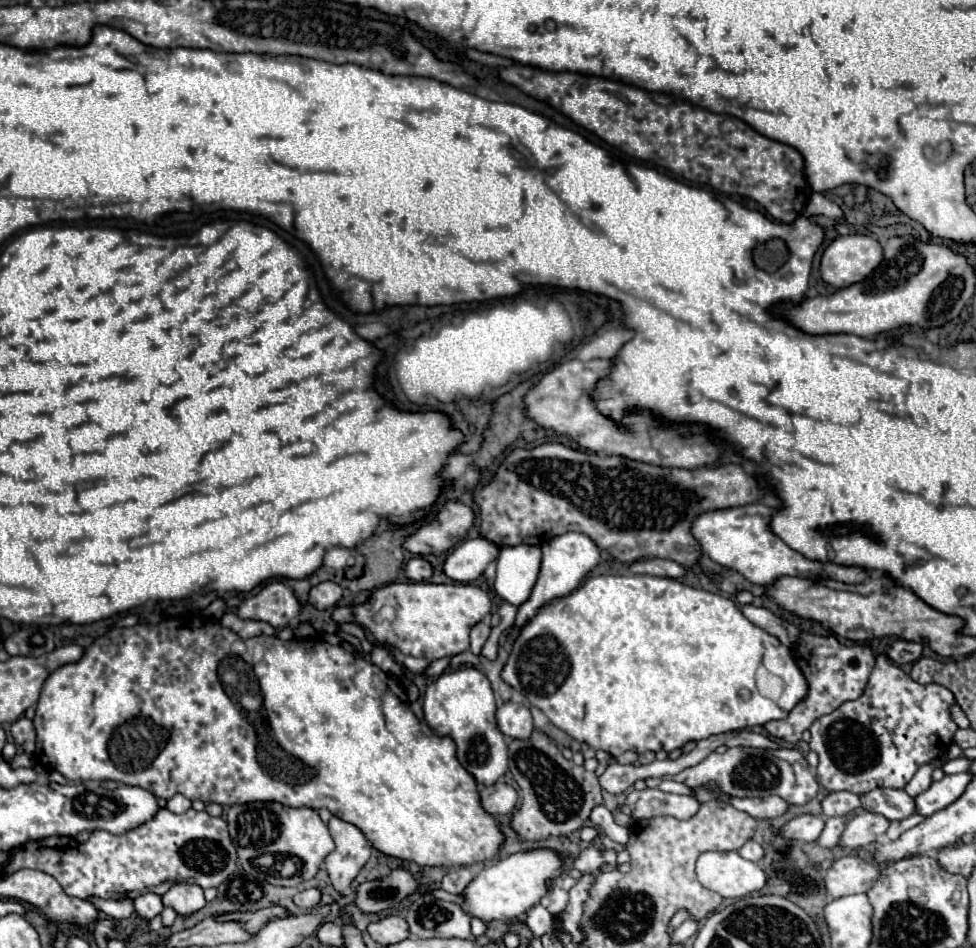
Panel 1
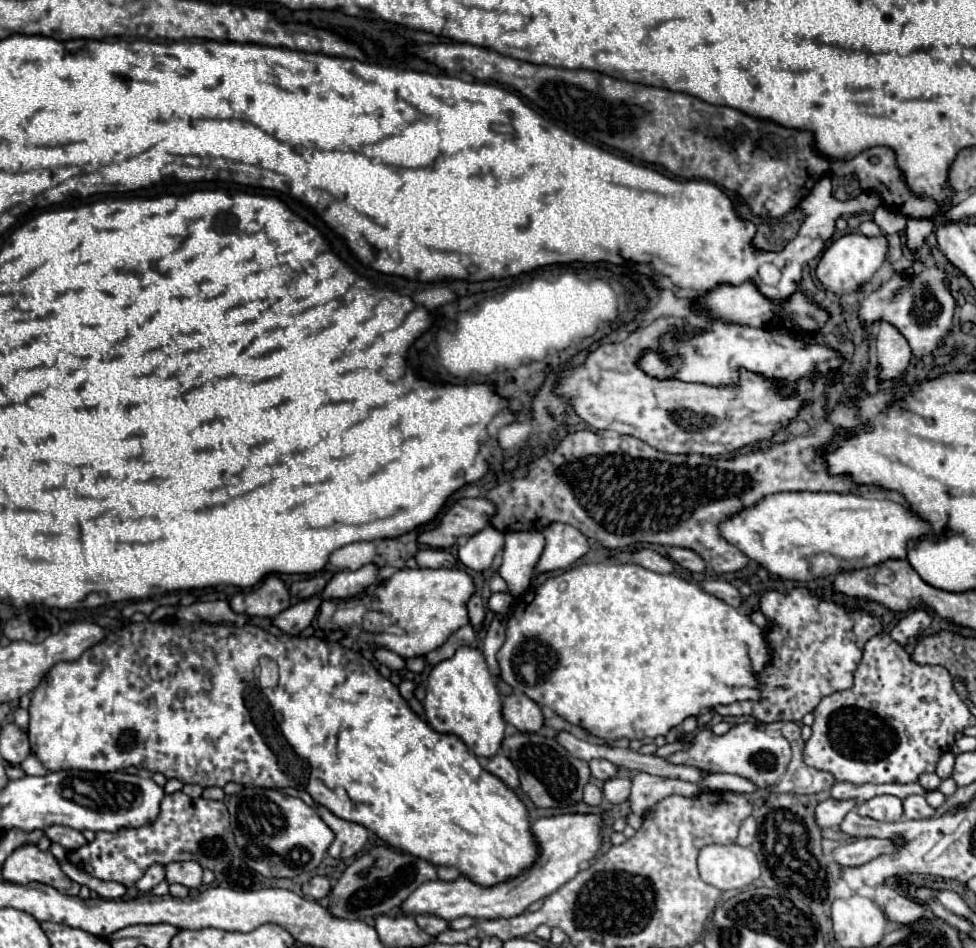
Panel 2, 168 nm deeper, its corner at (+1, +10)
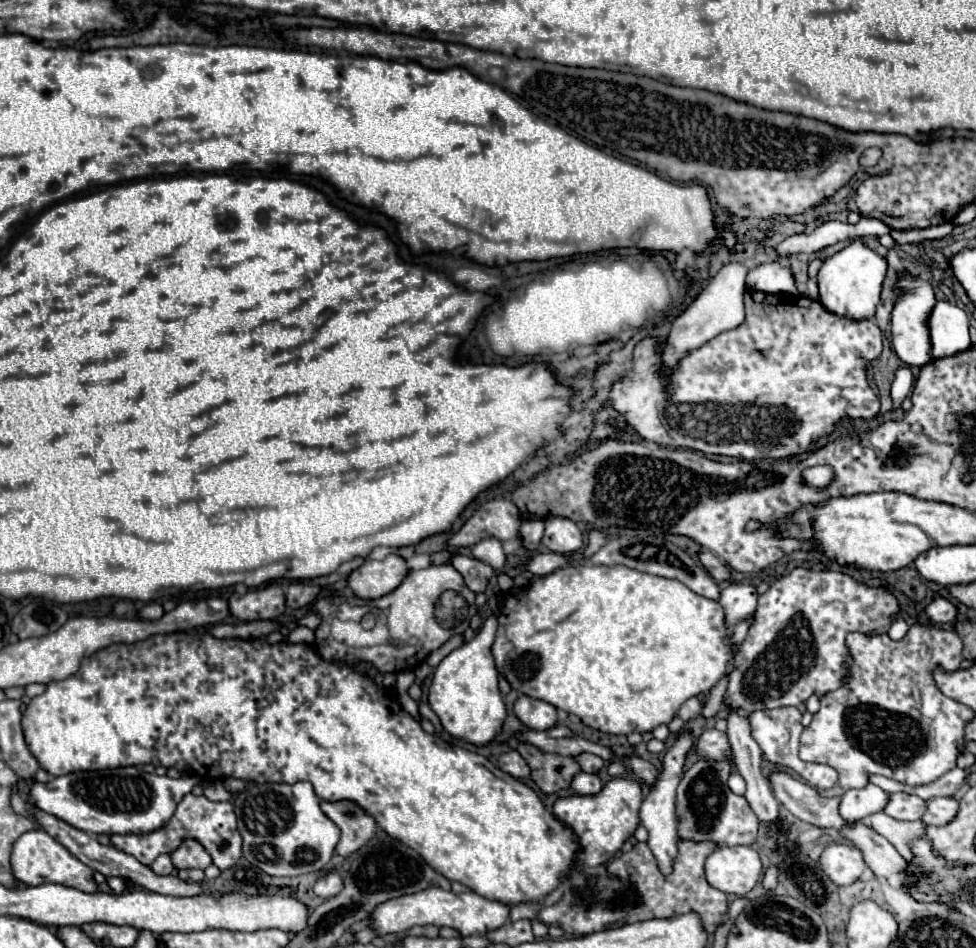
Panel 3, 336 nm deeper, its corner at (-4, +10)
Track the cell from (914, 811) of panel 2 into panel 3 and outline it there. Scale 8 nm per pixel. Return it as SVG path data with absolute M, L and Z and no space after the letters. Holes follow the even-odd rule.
M932 797L926 801L926 805L926 813L922 815L926 825L946 825L958 811L958 801L952 797Z

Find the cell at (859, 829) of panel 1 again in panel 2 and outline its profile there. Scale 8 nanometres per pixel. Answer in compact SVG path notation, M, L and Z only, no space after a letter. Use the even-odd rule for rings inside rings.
M881 795L881 797L873 797L869 801L863 801L857 805L857 811L863 817L871 817L877 821L901 821L903 815L903 807L901 807L901 799L893 797L893 795Z

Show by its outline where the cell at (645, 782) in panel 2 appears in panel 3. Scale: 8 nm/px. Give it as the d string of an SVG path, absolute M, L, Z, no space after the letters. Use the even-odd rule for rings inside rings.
M628 757L628 759L624 759L624 763L634 769L634 775L636 775L644 785L648 785L650 789L656 785L658 769L656 769L652 763L648 763L648 761L644 761L644 759L638 759L638 757Z

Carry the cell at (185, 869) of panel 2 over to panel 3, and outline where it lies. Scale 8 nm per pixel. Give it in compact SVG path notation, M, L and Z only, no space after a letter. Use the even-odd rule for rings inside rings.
M186 841L182 843L182 847L178 847L178 851L174 851L172 863L178 871L182 869L206 869L212 859L210 855L204 851L204 847L198 847L198 843L194 841Z

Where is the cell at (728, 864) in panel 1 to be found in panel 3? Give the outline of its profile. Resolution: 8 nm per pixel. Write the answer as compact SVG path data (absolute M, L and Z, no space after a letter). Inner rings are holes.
M720 847L706 859L706 879L712 887L746 895L762 879L764 867L754 847Z

